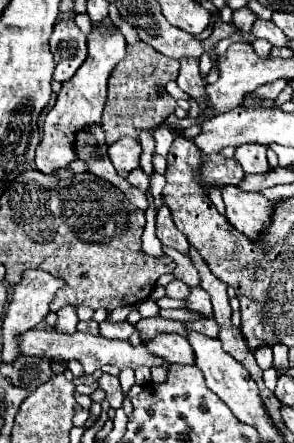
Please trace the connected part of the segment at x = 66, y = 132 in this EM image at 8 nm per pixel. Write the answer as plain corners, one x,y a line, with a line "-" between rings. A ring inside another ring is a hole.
93,29
87,37
89,55
85,63
79,67
79,71
73,75
73,79
65,81
55,107
47,113
45,125
43,125
43,139
37,147
35,165
37,171
45,175
53,175
59,169
69,169
69,165
77,159
75,155
75,141
77,133
83,131
89,125
101,125
101,113
107,101
107,79
113,67
125,57
125,37
113,29
113,33
101,33
101,29

